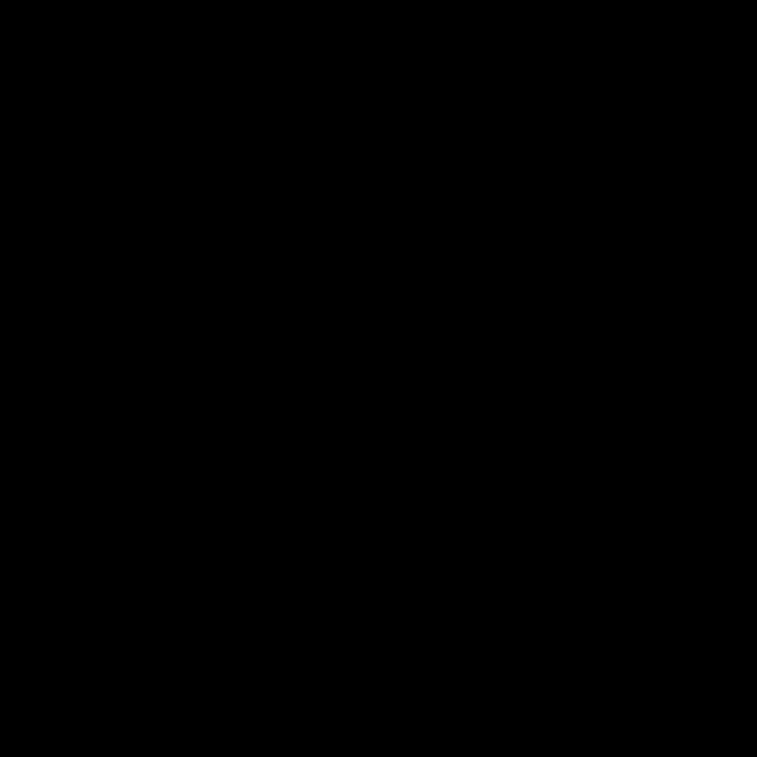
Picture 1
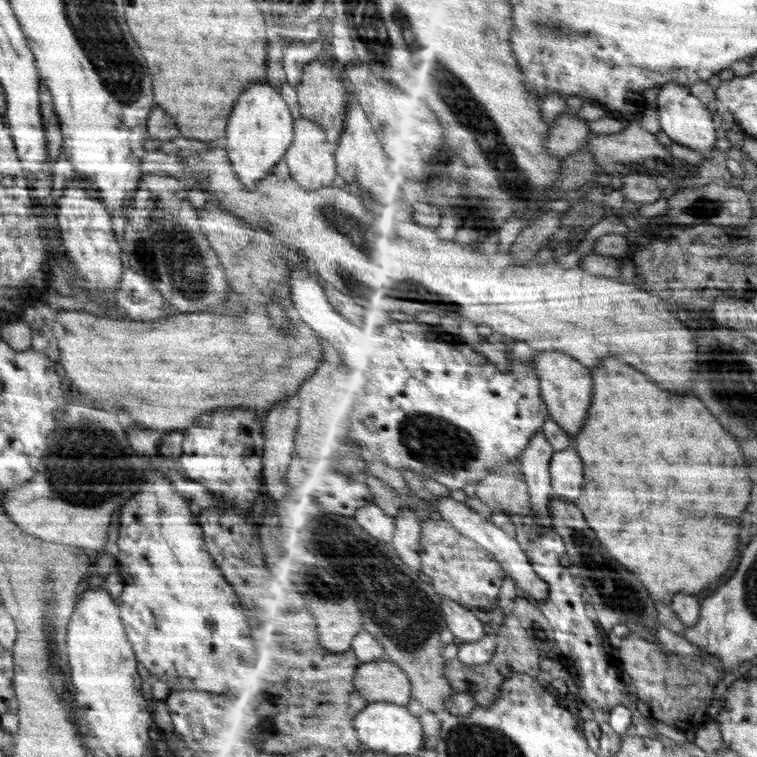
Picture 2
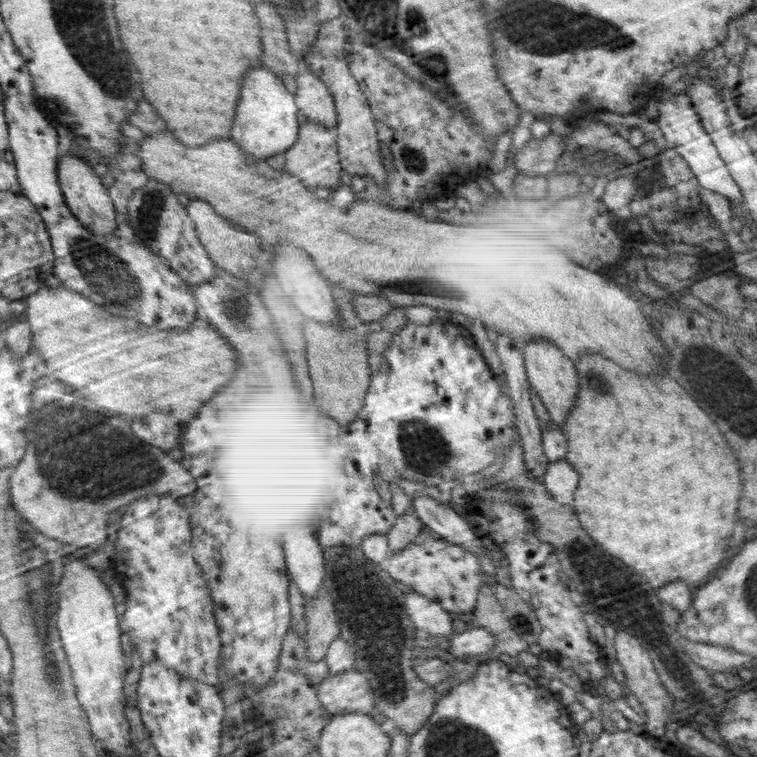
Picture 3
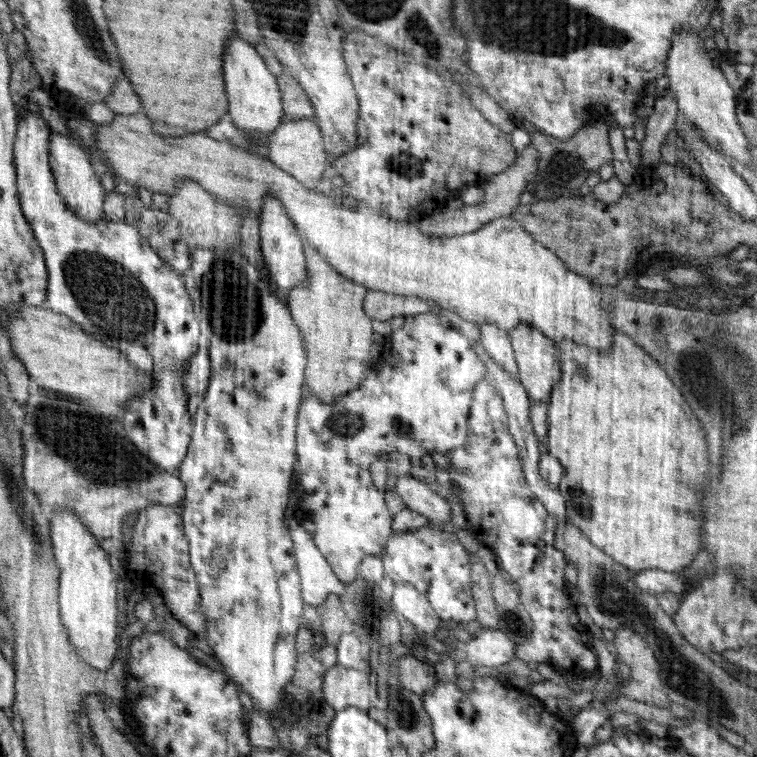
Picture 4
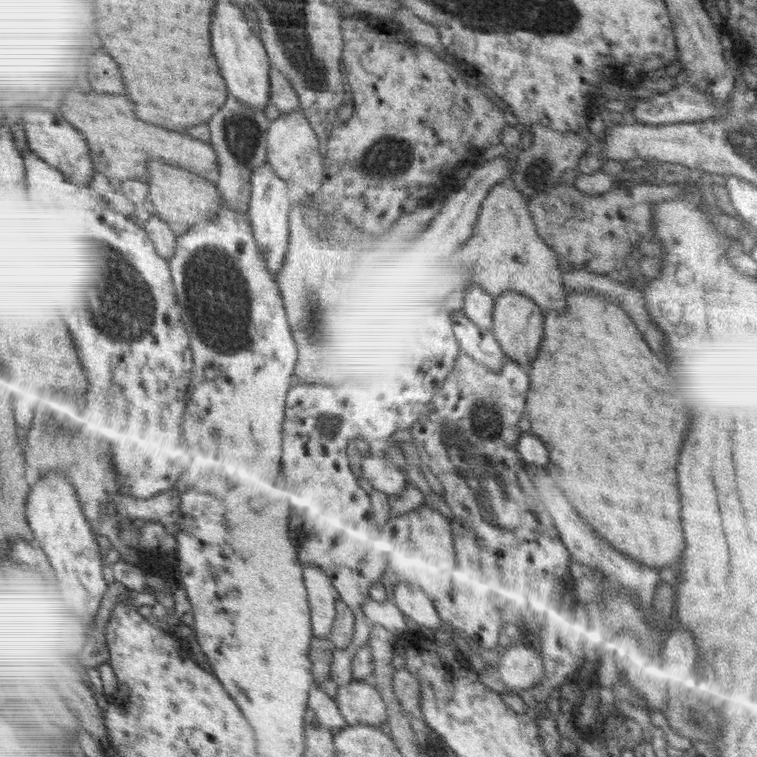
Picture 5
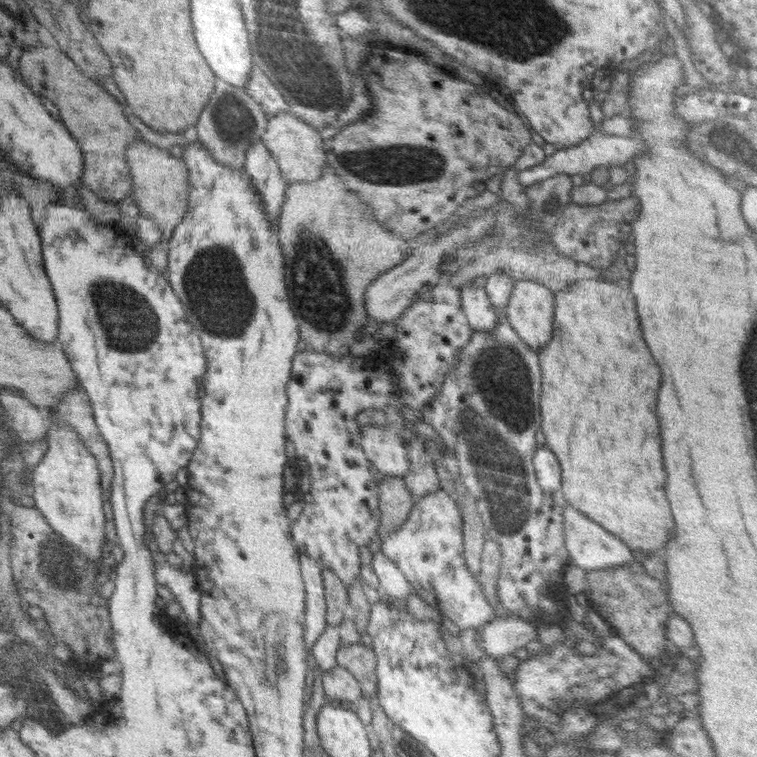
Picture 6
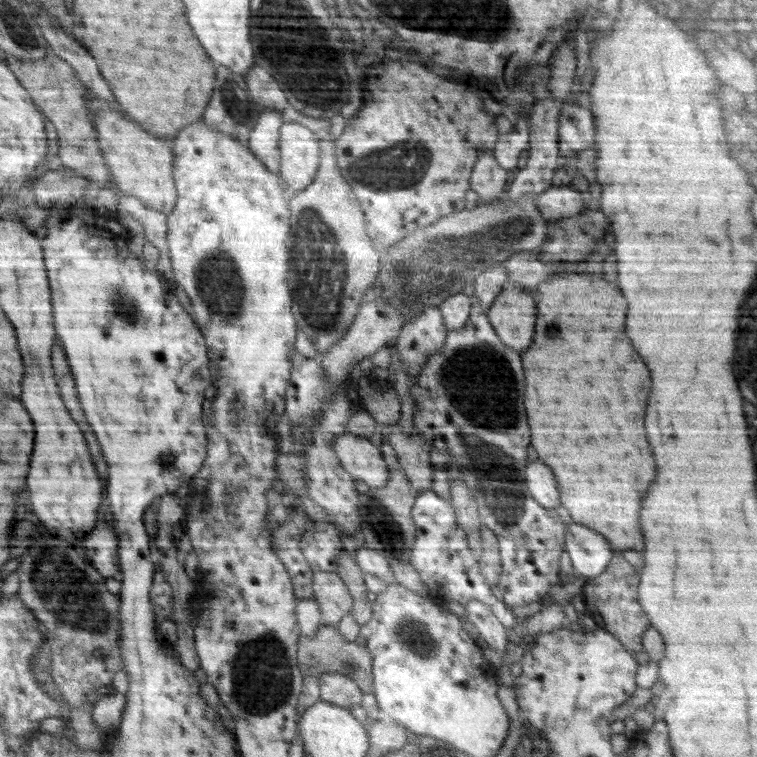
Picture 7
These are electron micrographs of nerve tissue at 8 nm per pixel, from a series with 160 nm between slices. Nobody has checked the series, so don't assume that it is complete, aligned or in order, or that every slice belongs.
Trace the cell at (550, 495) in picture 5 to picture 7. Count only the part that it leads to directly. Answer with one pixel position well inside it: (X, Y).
(590, 554)

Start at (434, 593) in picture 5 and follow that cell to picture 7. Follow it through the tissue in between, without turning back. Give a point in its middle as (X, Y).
(441, 556)

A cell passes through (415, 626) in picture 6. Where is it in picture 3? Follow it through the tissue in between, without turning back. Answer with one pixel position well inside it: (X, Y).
(504, 745)

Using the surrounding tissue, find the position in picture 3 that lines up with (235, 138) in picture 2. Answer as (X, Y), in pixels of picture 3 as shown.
(239, 143)

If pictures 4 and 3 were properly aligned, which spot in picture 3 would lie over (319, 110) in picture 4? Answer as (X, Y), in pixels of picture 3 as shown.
(328, 112)

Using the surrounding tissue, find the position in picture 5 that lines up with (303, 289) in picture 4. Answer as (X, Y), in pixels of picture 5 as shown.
(294, 300)

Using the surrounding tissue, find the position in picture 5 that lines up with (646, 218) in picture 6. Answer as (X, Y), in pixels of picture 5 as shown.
(640, 215)

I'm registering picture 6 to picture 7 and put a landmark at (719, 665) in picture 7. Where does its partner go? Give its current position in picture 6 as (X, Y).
(741, 663)

